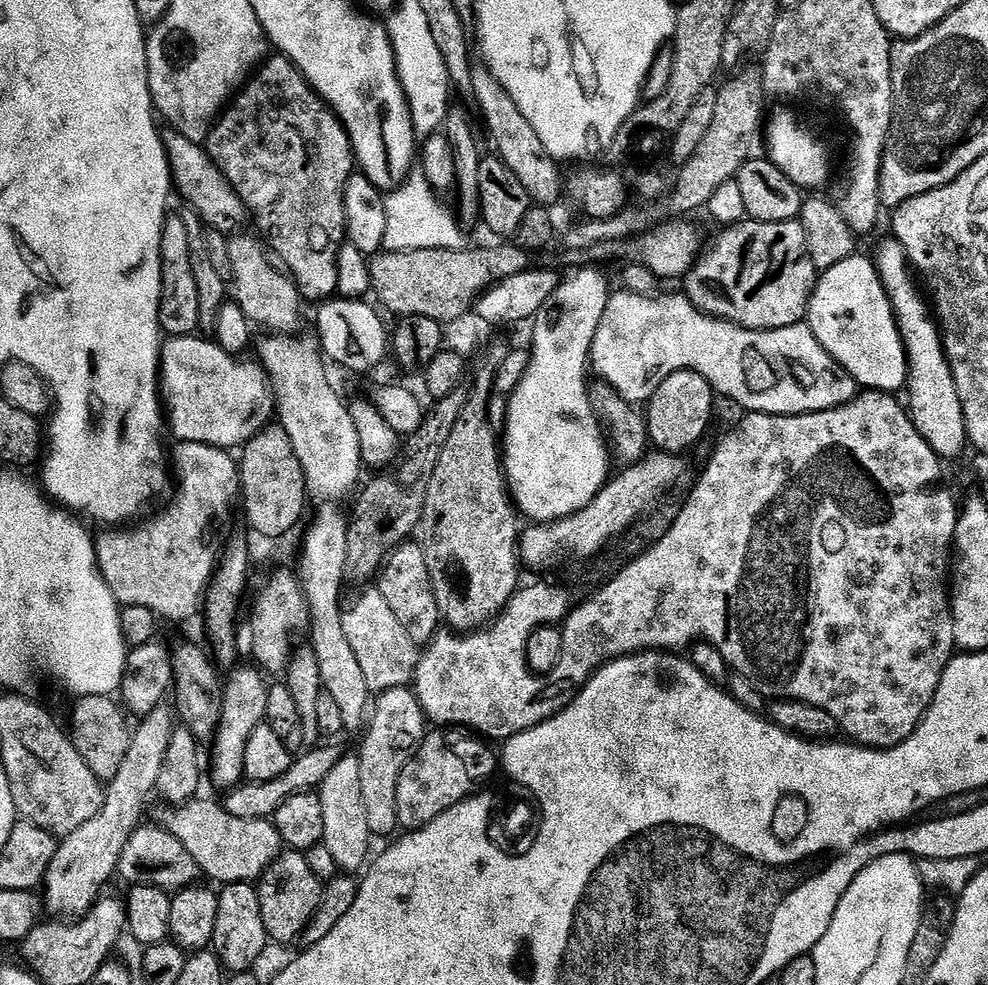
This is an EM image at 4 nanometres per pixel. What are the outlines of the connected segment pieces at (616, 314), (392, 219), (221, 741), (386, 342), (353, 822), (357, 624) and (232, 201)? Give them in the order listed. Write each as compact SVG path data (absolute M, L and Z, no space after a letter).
M634 290L613 291L608 298L606 314L598 322L598 330L592 339L590 368L600 375L619 396L633 406L643 405L662 386L670 374L683 368L702 374L710 382L717 397L733 400L745 413L761 412L771 416L801 416L842 406L858 395L858 385L850 373L836 363L836 359L818 342L807 323L801 322L789 328L754 330L719 320L699 312L687 296L643 296Z
M409 178L399 188L389 191L383 197L386 214L383 251L409 252L423 248L451 248L460 250L465 247L464 236L451 214L444 212L436 201L437 193L423 178Z
M259 667L231 669L232 677L227 677L222 702L222 722L216 731L216 738L210 745L212 751L212 780L223 790L231 790L245 779L244 763L246 762L246 744L250 742L250 734L258 725L268 719L266 698L269 681Z
M329 298L319 305L316 312L316 324L320 327L318 339L322 351L333 365L341 364L352 372L368 372L376 368L384 360L384 355L390 352L390 332L384 329L380 316L364 304L363 299L345 300L343 298Z
M341 755L334 770L330 770L330 774L326 774L326 778L321 782L318 795L322 802L322 818L325 823L322 843L330 850L331 857L334 858L341 873L359 873L359 868L363 869L369 863L368 843L373 843L374 840L370 822L366 822L366 806L362 798L362 766L359 755Z
M372 586L369 592L362 593L349 608L347 605L341 611L340 617L342 618L342 630L346 630L346 638L350 642L350 650L354 650L358 663L362 666L362 674L366 677L368 687L373 693L379 694L395 688L407 688L413 683L421 649L414 642L414 638L406 634L406 629L403 628L402 622L398 622L394 610L390 610L386 598L382 598L379 587Z
M175 130L163 133L164 153L168 156L168 169L172 172L172 183L175 191L184 195L184 204L200 215L201 220L211 231L225 234L236 234L241 231L244 223L249 223L248 207L242 198L230 186L230 182L222 174L222 170L208 156L204 144L195 144Z

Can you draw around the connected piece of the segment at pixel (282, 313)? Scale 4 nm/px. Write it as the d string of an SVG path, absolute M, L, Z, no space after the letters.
M245 234L233 235L228 241L230 270L232 271L230 284L234 289L234 302L238 306L242 306L242 314L246 314L246 318L253 325L259 326L259 324L261 324L261 326L265 328L263 330L265 333L299 333L301 331L301 289L299 287L295 288L295 286L292 285L295 283L273 263L269 253L266 251L265 245L261 243L255 235L253 235L254 237L244 235Z

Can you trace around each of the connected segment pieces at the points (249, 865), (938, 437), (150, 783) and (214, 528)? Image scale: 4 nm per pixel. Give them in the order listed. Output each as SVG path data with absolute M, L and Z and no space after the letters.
M203 798L165 809L159 823L167 832L174 834L174 838L178 838L186 850L190 850L190 858L198 862L201 873L217 880L217 885L259 881L282 851L280 835L271 819L234 818L234 814L225 810L223 803L216 801L215 804Z
M894 238L877 250L874 255L876 273L884 283L888 301L892 304L892 312L896 316L896 325L904 343L904 352L908 356L908 392L907 407L914 426L926 438L926 442L935 450L936 455L945 461L960 456L964 448L969 447L968 431L962 410L962 398L958 398L958 386L954 382L952 368L948 365L948 355L944 352L944 342L940 338L940 329L935 315L922 316L922 302L926 298L918 298L914 286L917 277L910 271L908 255Z
M161 702L153 712L147 713L140 725L135 725L130 750L122 761L118 774L107 781L102 810L86 826L78 826L74 834L63 837L57 843L56 853L50 862L42 885L42 904L56 918L79 918L96 905L105 891L104 883L117 875L120 855L132 833L141 827L145 819L144 807L154 796L158 778L162 774L162 762L166 762L166 750L178 727L178 716L167 703Z
M180 442L175 445L177 448L170 452L170 464L174 469L174 492L176 488L176 497L172 500L172 505L165 510L161 516L156 516L153 520L145 522L141 528L136 528L133 532L124 532L128 530L104 530L101 536L95 537L96 563L100 565L100 573L104 575L104 580L110 586L117 604L124 608L130 606L146 606L146 610L156 613L161 621L164 620L188 620L192 615L201 611L202 605L208 595L208 585L212 582L212 573L216 571L217 563L226 547L226 541L229 539L232 528L232 515L238 512L238 501L240 494L240 466L237 457L231 451L223 448L215 448L212 444L203 444L202 442Z

